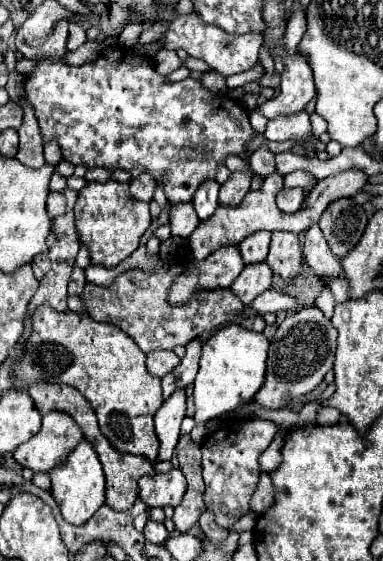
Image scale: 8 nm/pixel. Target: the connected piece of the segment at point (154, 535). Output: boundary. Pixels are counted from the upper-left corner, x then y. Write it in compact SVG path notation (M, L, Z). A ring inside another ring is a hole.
M148 521L146 527L144 527L144 537L150 541L150 543L156 543L156 545L162 545L166 539L168 539L168 531L162 523L156 523L156 521Z

